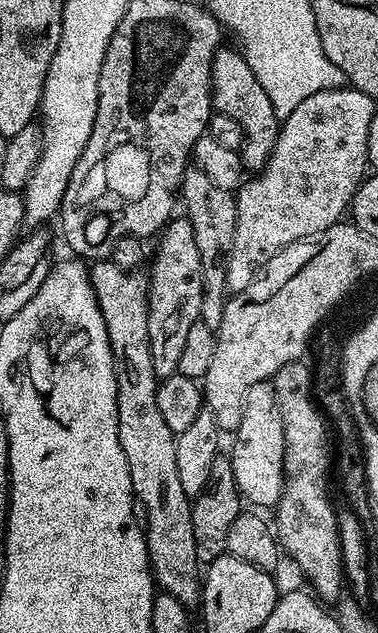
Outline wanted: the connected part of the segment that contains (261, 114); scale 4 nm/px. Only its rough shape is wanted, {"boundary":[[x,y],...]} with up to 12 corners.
{"boundary":[[220,48],[211,105],[243,129],[244,167],[258,172],[281,119],[238,49]]}

